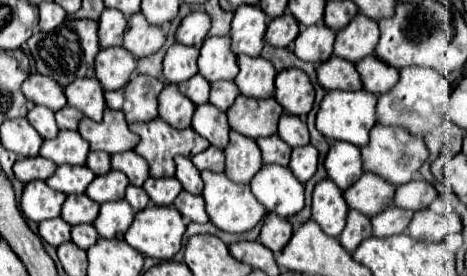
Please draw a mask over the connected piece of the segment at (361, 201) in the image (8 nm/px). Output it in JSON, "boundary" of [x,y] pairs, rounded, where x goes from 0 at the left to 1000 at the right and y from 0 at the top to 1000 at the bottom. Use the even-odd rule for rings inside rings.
{"boundary":[[[779,627],[771,656],[737,692],[737,721],[749,757],[801,786],[844,736],[844,692],[848,678],[827,649],[805,641],[801,627]]]}

